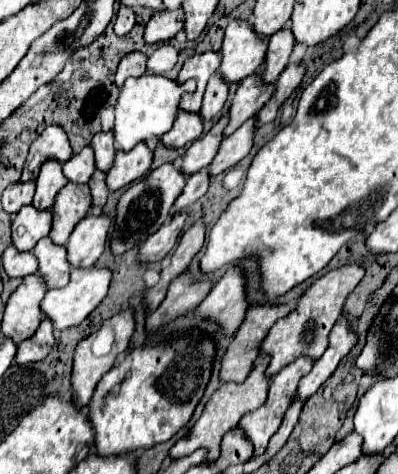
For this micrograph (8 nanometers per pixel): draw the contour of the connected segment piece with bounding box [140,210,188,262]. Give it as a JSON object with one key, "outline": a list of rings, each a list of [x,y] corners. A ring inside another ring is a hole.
{"outline":[[[180,210],[178,214],[174,214],[174,218],[170,218],[164,226],[160,226],[158,232],[150,234],[142,248],[140,248],[140,260],[142,262],[156,262],[156,260],[162,260],[176,244],[182,228],[184,228],[184,222],[188,218],[188,210]]]}

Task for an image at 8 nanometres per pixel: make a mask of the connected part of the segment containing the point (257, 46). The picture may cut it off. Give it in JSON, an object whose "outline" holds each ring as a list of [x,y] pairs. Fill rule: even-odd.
{"outline":[[[230,20],[220,50],[222,64],[218,72],[224,74],[228,82],[240,82],[242,78],[258,72],[264,66],[268,42],[270,38],[256,34],[254,26],[248,20]]]}

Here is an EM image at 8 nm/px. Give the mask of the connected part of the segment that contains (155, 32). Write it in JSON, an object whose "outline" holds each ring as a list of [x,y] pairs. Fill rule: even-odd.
{"outline":[[[182,8],[158,10],[158,12],[152,14],[150,22],[146,24],[144,40],[148,44],[166,42],[166,40],[174,38],[176,32],[180,32],[182,28],[184,28],[184,10]]]}

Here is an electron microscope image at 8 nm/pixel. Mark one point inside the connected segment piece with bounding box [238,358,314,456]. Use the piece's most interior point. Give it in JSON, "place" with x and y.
{"place":[258,426]}

